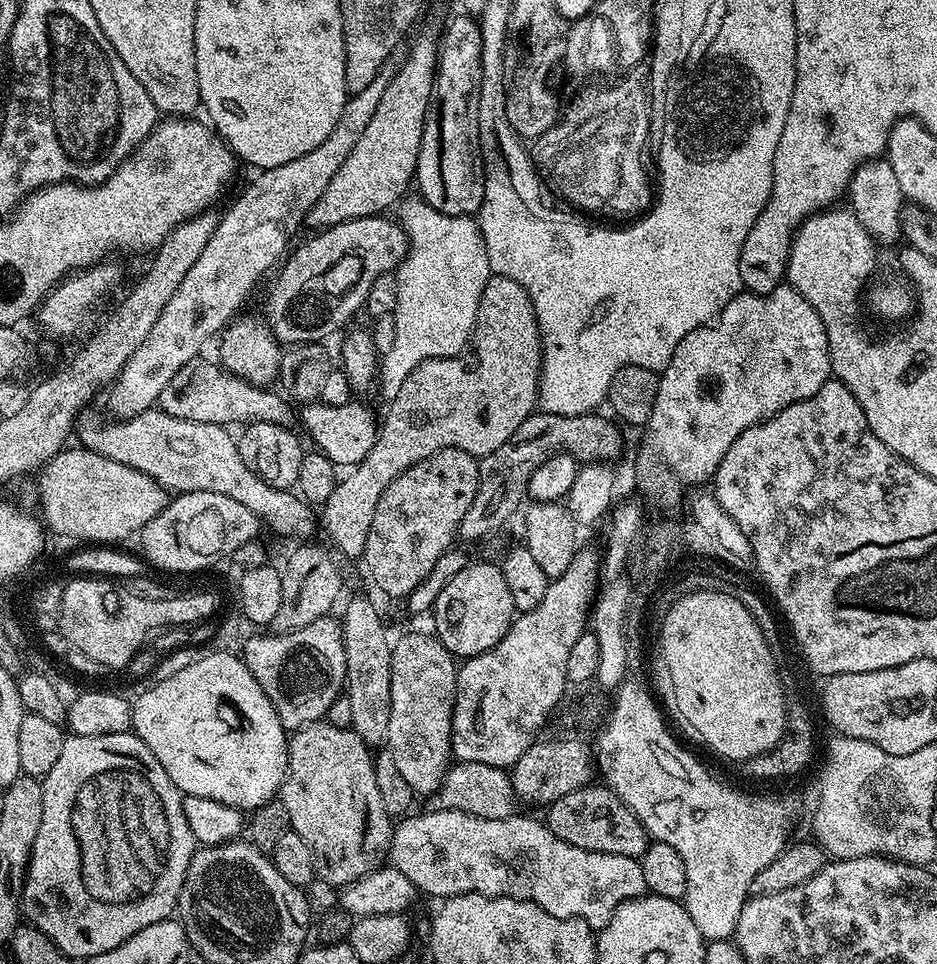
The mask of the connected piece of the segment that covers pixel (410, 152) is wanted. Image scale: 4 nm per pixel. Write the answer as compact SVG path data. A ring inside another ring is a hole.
M435 35L433 36L420 36L416 40L416 45L408 52L408 57L402 60L402 63L397 67L394 78L389 80L386 86L385 93L382 94L382 99L378 101L378 110L374 110L374 118L370 118L369 124L366 126L366 131L359 136L358 143L354 145L354 150L350 150L349 156L346 158L346 162L342 162L341 168L338 170L338 174L334 174L334 178L330 178L330 186L326 186L326 190L322 194L322 198L318 198L316 205L308 212L308 219L306 221L307 227L312 227L312 230L323 230L326 228L332 228L335 224L341 224L347 220L357 220L358 218L366 218L367 216L379 216L387 213L387 208L395 209L397 205L405 199L408 184L413 183L416 175L416 163L418 162L418 146L422 146L422 126L426 122L426 114L428 113L428 107L432 101L432 91L434 90L434 82L436 81L436 50L438 47L438 40Z

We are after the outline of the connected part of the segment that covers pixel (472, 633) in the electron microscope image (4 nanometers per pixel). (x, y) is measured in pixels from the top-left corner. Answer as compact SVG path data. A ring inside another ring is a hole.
M469 563L468 567L454 574L454 578L446 583L445 588L436 600L434 615L436 614L435 635L439 636L447 652L456 658L467 658L477 656L486 650L490 650L508 632L514 617L517 615L513 600L510 599L510 589L506 587L506 578L502 574L499 563L476 564Z

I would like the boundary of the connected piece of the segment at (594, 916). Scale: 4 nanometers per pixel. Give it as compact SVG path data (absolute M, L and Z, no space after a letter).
M441 807L435 811L420 812L417 816L405 815L392 829L391 867L402 870L402 874L406 874L406 878L410 878L423 895L425 892L428 896L447 898L473 892L533 900L554 918L578 918L585 920L594 930L599 930L610 922L614 910L623 900L632 900L648 892L637 857L591 852L570 846L570 842L562 842L562 838L555 836L543 819L531 820L528 816L513 814L495 820Z

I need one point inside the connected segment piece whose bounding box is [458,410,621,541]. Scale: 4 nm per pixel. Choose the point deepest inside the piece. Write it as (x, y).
(505, 473)

